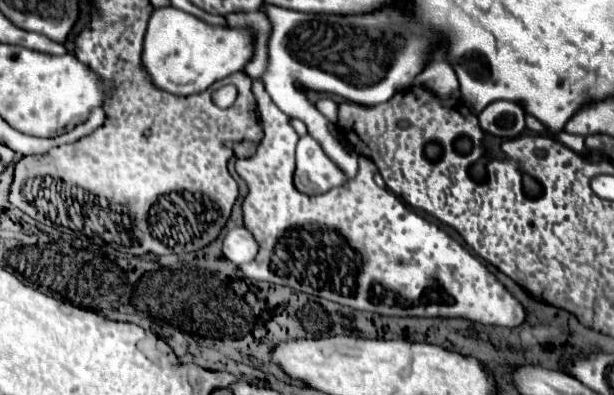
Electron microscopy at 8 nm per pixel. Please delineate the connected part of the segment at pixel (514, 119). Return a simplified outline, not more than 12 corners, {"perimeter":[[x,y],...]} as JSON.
{"perimeter":[[491,102],[479,124],[499,138],[525,130],[525,112],[515,102]]}

